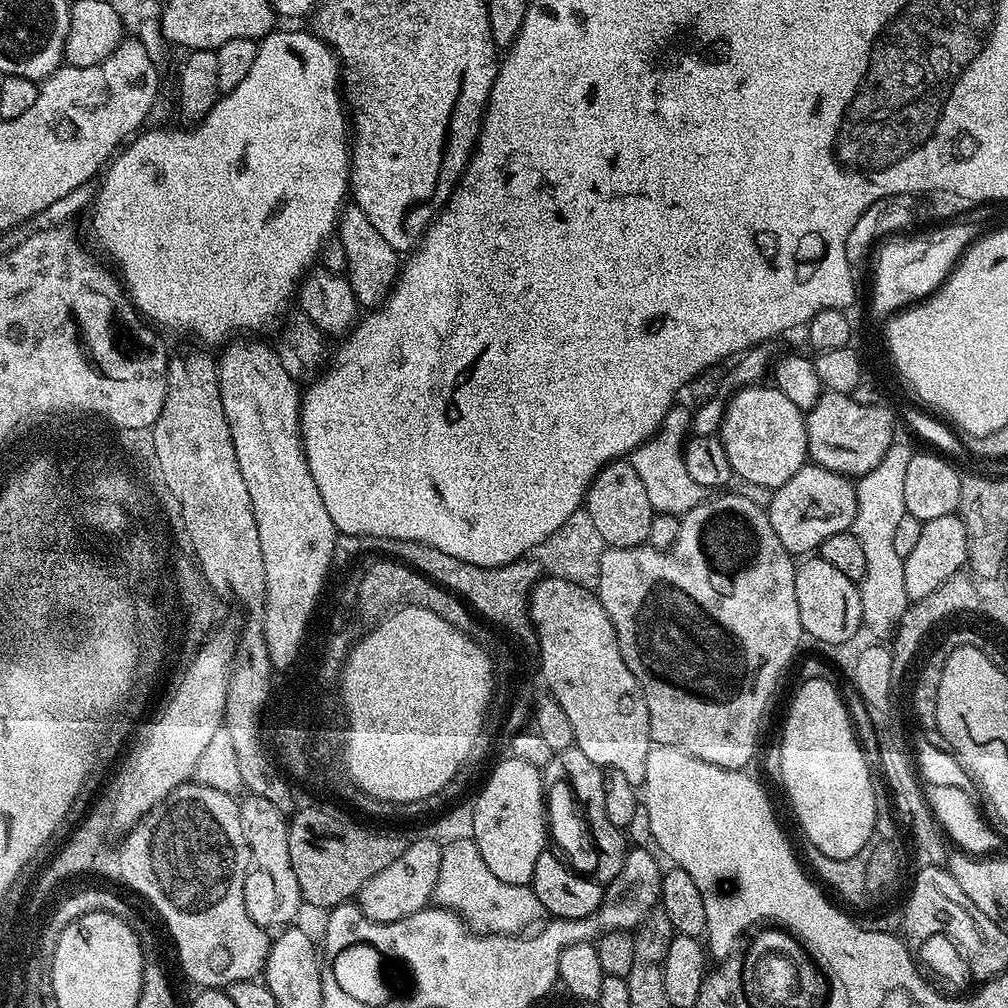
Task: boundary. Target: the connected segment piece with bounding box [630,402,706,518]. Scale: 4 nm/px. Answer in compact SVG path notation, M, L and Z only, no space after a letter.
M677 402L660 423L656 435L630 453L634 470L638 470L642 486L646 486L650 506L657 513L668 513L680 518L685 512L694 510L694 506L698 506L706 498L706 489L698 486L698 482L694 482L694 478L690 478L690 474L686 472L684 445L689 436L690 408L688 410L683 402Z

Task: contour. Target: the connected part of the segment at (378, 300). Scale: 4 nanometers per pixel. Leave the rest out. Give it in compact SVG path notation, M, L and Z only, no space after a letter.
M355 202L345 203L340 209L338 239L346 252L346 279L354 290L357 305L364 310L380 307L396 285L396 278L402 267L398 253L390 246L390 242L386 242L386 238L382 238L382 234L378 234L378 230L374 230L370 218L362 214Z

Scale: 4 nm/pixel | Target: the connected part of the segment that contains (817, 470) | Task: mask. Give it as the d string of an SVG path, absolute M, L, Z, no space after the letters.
M808 462L802 470L798 470L798 474L794 474L794 478L790 478L790 482L774 489L766 505L766 511L770 518L770 526L774 526L774 534L778 534L782 546L786 546L788 552L812 554L819 549L822 542L826 542L826 538L830 538L830 534L851 529L856 521L856 485L847 476Z

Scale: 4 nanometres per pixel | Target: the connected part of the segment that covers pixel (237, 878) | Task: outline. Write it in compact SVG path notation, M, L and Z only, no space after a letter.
M187 782L178 785L160 804L150 809L132 828L129 828L123 838L125 840L121 842L120 846L118 845L118 870L120 870L120 876L142 899L149 900L152 903L153 910L164 919L164 924L168 927L168 932L172 935L173 942L176 943L176 952L180 955L180 964L184 967L185 974L196 983L196 986L200 988L227 989L228 985L234 982L257 979L263 973L264 963L268 957L270 936L265 929L258 927L252 921L250 914L246 914L244 878L250 868L250 857L246 834L242 826L242 818L240 817L239 803L231 795L222 793L221 790L214 790L210 786L197 782Z

